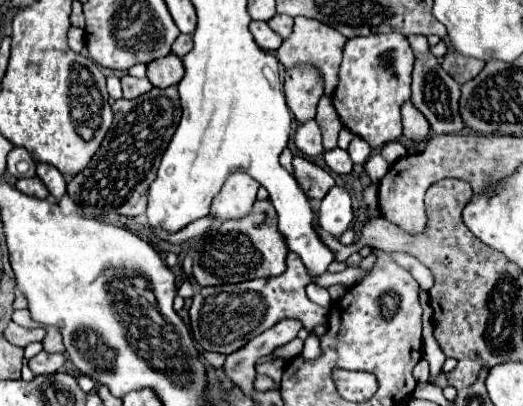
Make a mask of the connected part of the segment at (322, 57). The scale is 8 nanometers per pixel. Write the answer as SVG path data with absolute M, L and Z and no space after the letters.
M295 17L295 27L293 33L283 41L281 49L277 51L279 61L285 67L295 67L295 65L305 65L305 63L313 63L317 69L321 69L323 79L325 79L325 95L333 97L335 87L339 83L339 65L341 65L341 57L343 57L343 47L347 43L347 37L343 37L337 29L315 21L315 19L307 19L307 17Z

